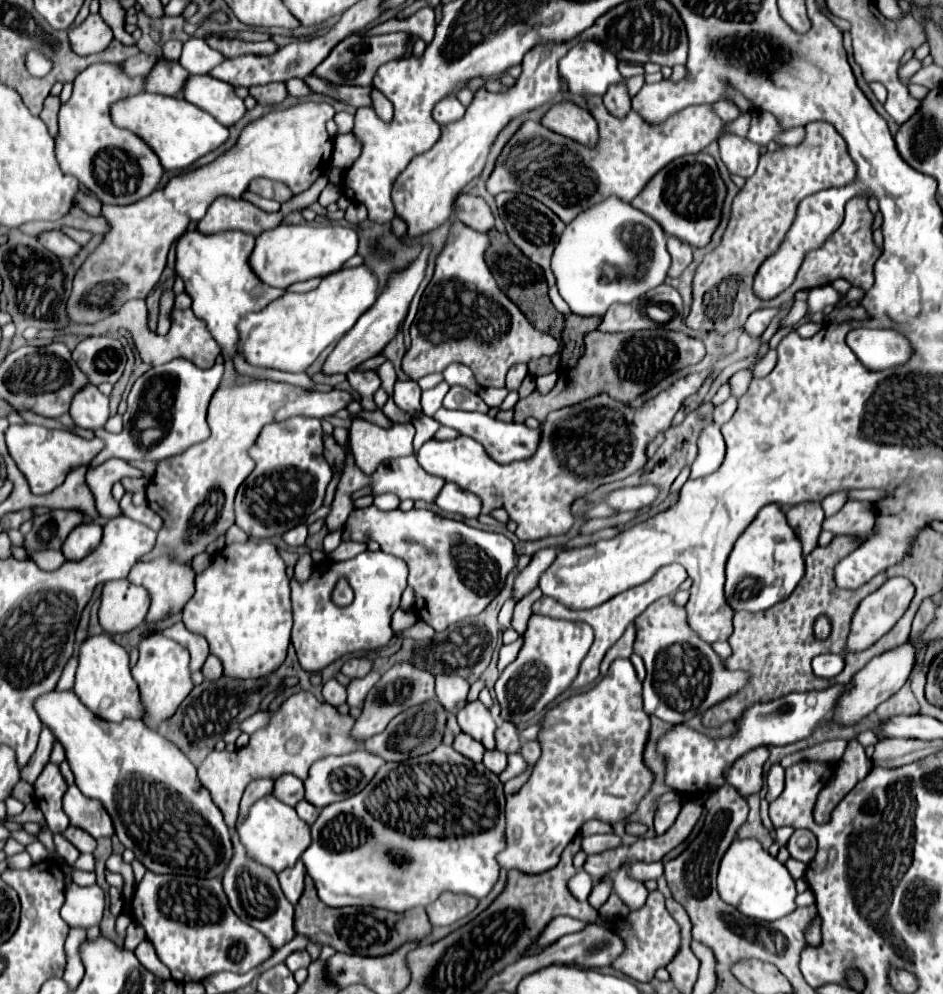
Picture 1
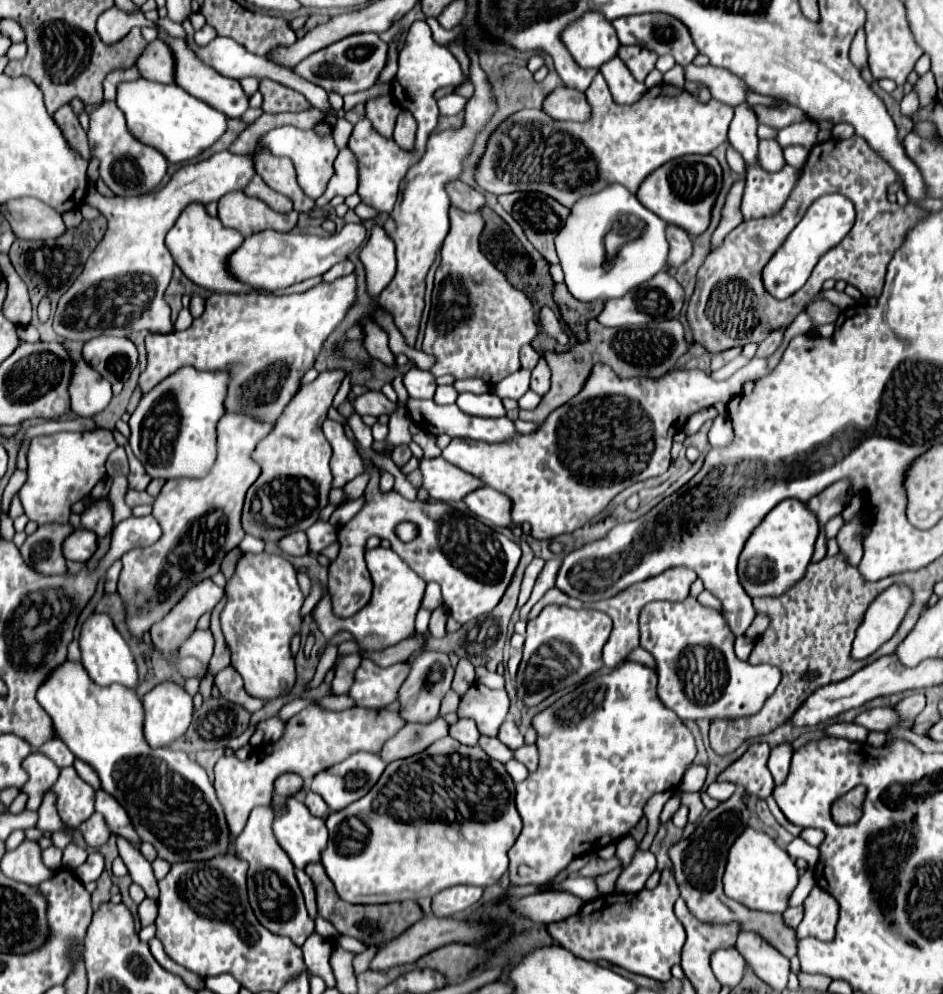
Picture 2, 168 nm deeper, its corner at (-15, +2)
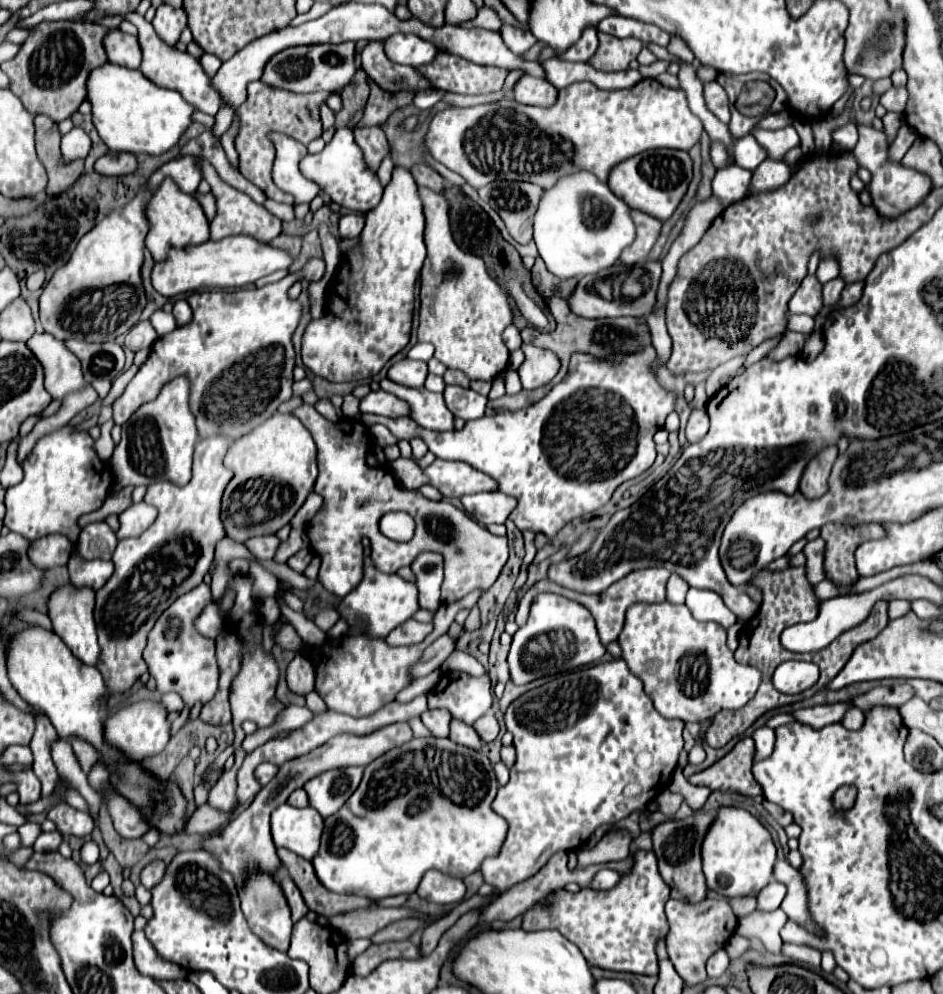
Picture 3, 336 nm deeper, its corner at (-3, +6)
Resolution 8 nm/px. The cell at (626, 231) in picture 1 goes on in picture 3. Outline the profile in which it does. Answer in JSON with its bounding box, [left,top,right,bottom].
[534,170,636,278]

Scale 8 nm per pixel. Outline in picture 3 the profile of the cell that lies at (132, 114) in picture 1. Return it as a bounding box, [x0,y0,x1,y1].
[86,62,192,154]

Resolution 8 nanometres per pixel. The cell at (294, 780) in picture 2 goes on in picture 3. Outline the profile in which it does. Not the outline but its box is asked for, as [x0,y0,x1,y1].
[254,762,276,786]

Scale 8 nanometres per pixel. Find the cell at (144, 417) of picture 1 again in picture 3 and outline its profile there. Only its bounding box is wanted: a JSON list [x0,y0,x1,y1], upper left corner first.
[110,376,196,486]

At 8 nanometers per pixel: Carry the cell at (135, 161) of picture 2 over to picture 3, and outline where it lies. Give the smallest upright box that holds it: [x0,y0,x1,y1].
[94,152,136,176]

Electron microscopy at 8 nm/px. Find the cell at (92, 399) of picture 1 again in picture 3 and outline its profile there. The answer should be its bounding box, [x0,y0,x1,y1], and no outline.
[26,332,86,398]

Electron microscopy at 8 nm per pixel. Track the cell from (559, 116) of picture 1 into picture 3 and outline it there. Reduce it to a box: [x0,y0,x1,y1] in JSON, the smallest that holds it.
[514,74,558,106]

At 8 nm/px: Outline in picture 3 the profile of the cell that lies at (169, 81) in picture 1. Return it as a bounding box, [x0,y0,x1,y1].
[104,30,142,70]

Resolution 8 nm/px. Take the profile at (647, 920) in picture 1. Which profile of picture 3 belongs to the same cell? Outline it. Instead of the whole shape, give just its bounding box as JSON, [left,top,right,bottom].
[522,850,670,976]

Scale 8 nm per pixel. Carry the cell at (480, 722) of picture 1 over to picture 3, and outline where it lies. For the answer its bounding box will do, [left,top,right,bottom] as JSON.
[426,672,492,724]

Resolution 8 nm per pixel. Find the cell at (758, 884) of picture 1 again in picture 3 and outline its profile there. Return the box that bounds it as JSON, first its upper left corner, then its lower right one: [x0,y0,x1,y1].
[702,806,776,896]

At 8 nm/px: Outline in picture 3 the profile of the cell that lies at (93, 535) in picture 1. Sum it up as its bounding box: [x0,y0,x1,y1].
[28,534,72,570]

